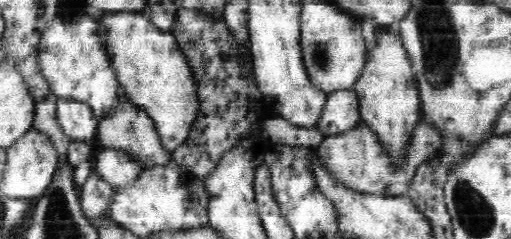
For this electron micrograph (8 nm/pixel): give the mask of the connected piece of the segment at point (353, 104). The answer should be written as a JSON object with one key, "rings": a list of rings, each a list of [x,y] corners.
{"rings":[[[335,90],[328,95],[316,129],[324,135],[339,135],[352,130],[361,120],[359,100],[353,90]]]}

